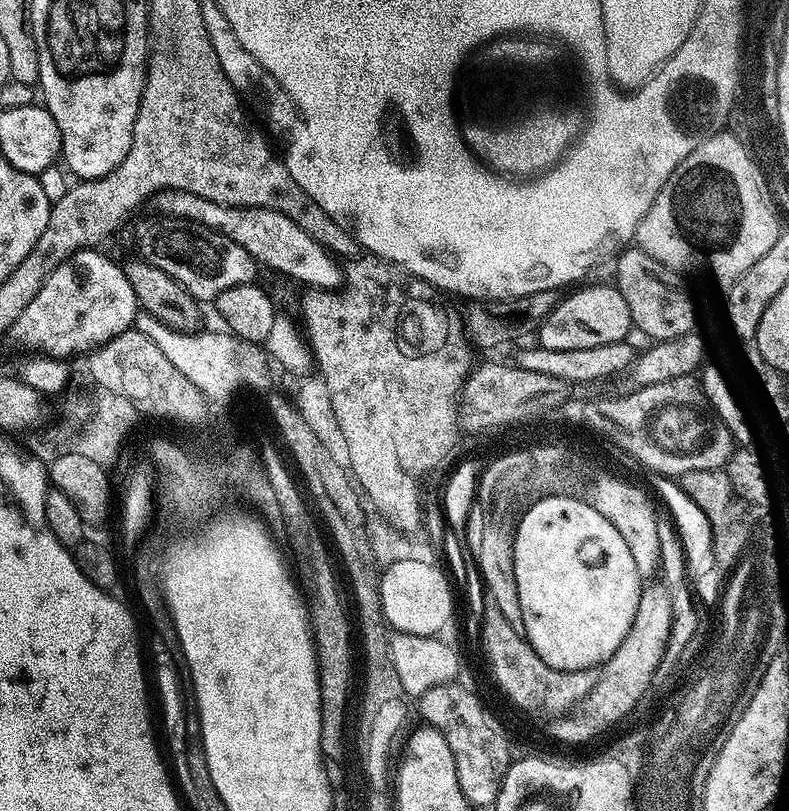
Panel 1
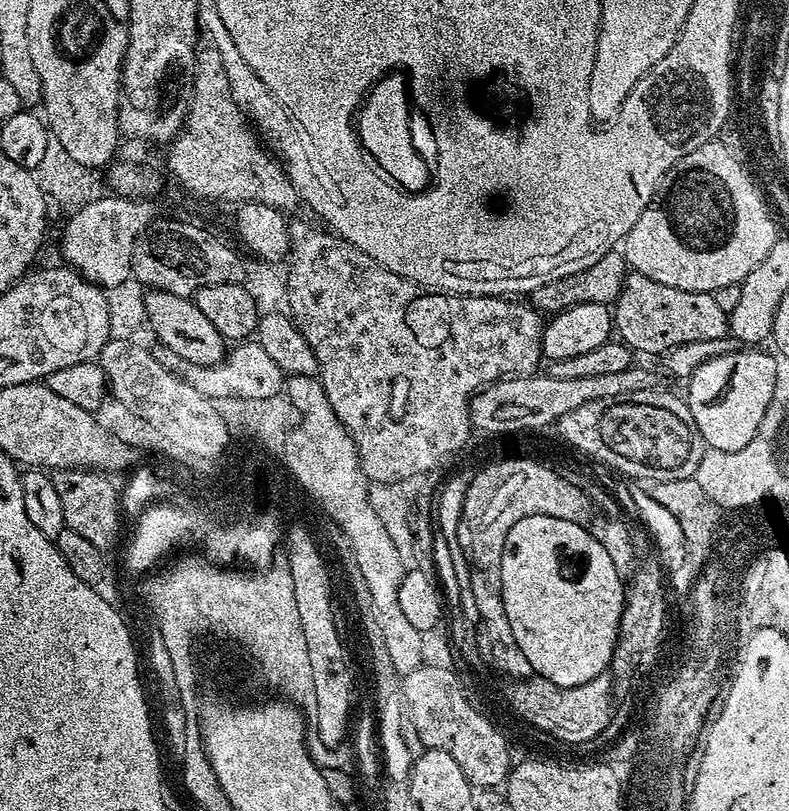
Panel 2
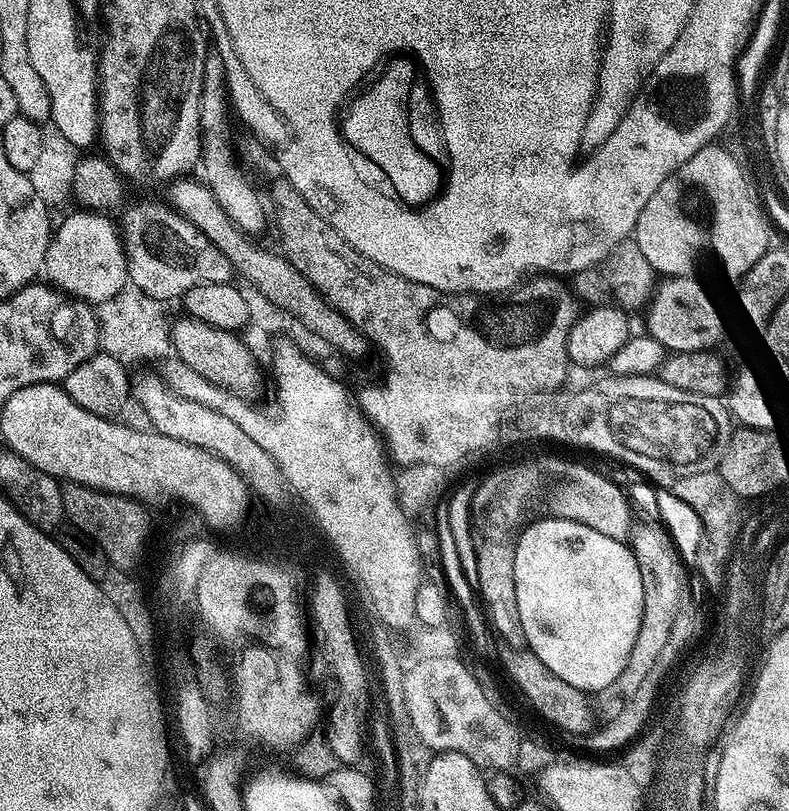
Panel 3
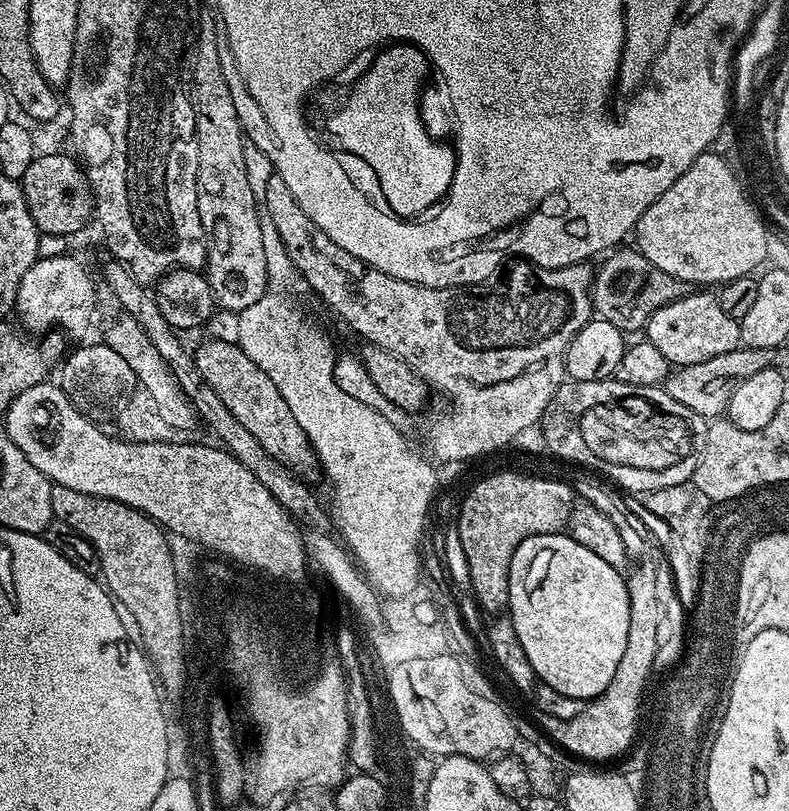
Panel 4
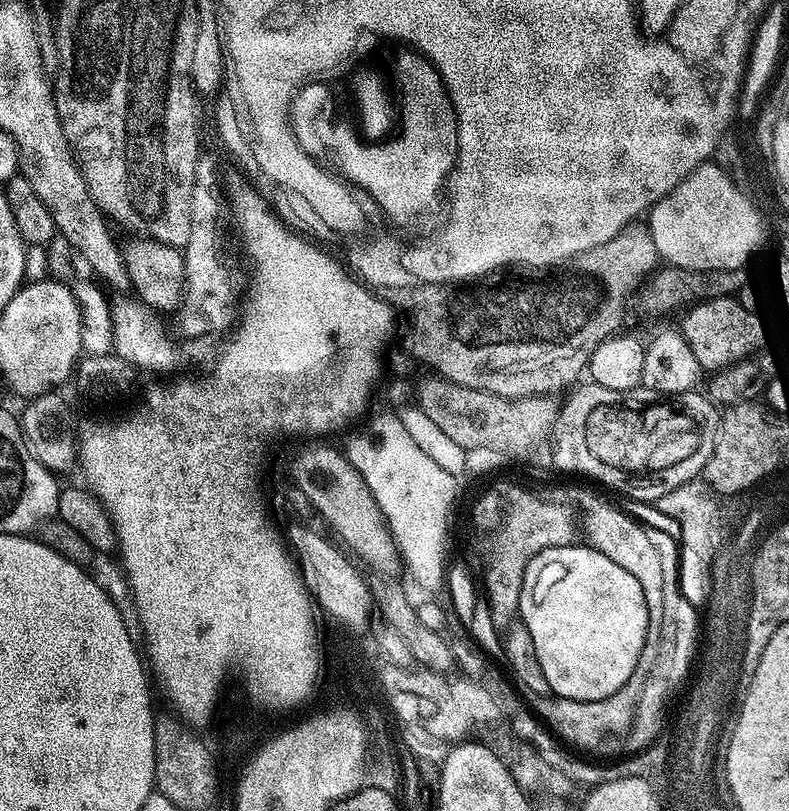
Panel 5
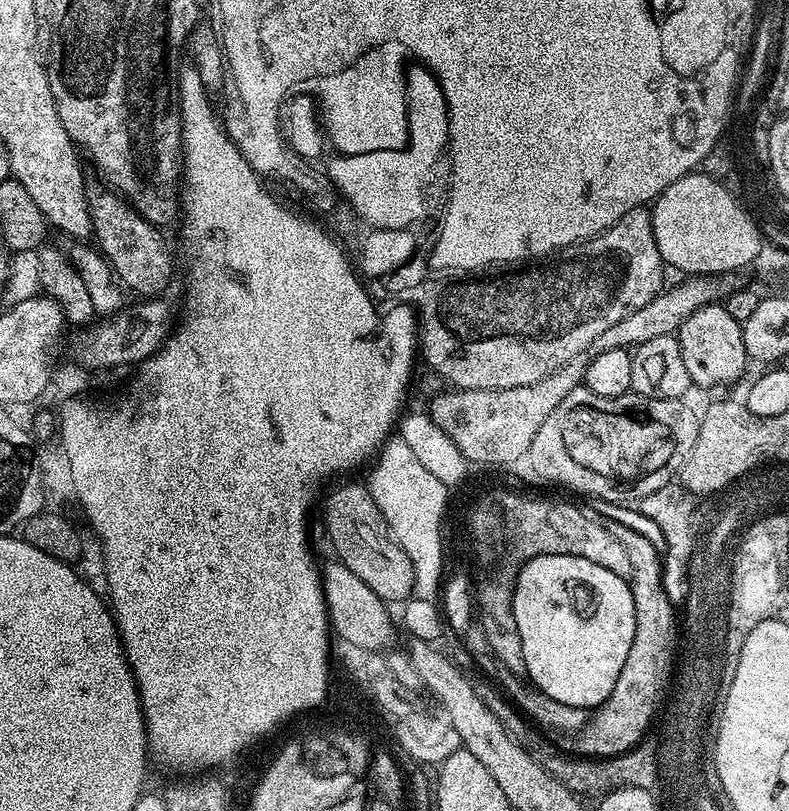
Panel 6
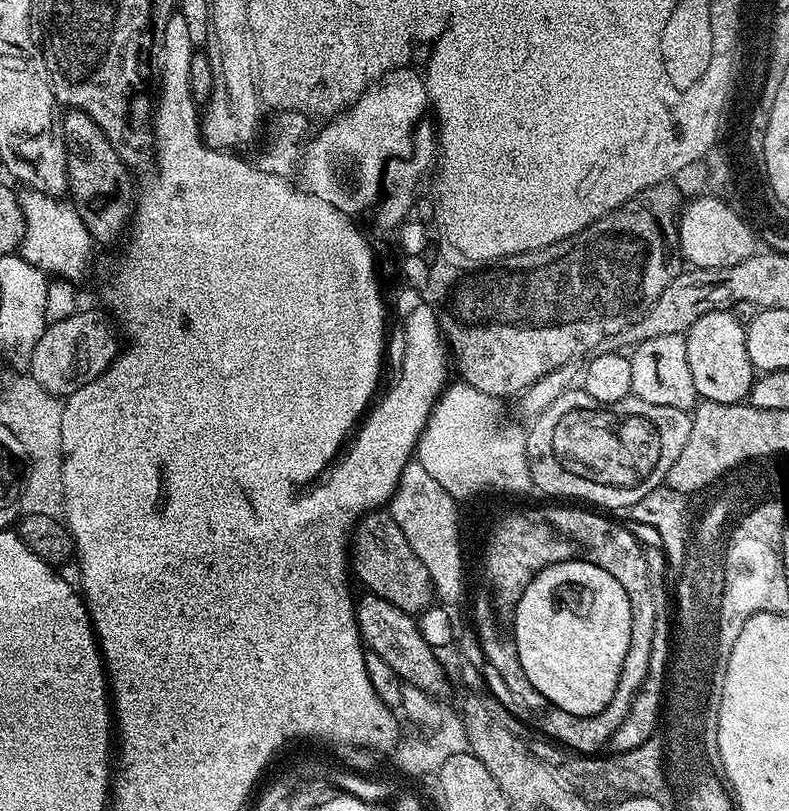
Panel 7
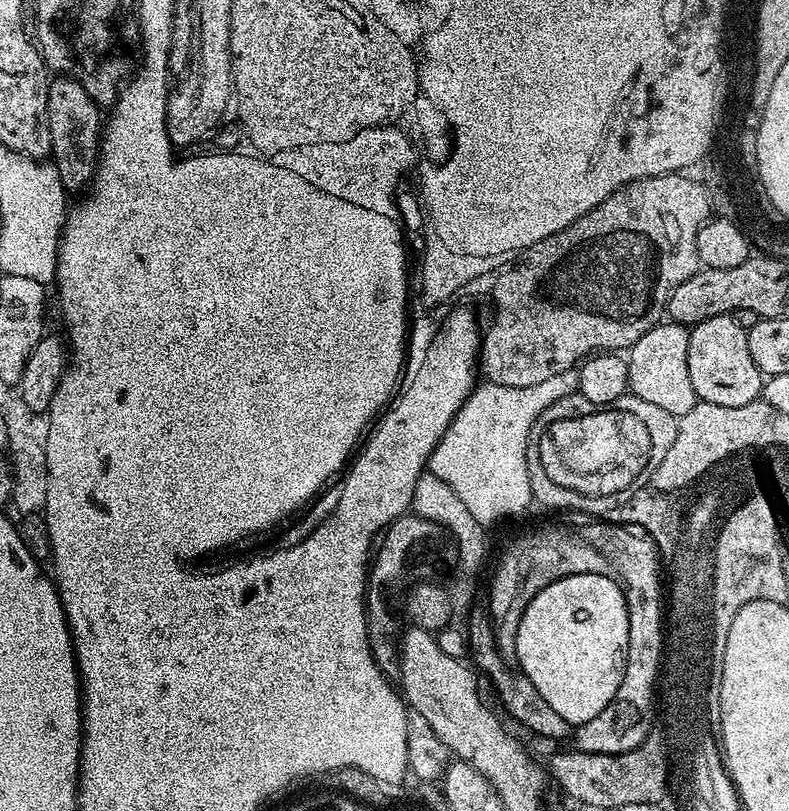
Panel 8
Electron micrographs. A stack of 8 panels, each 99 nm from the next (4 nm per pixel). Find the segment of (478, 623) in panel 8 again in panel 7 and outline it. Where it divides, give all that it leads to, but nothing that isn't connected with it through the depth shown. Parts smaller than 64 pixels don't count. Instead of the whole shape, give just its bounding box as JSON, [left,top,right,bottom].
[538,638,653,755]

